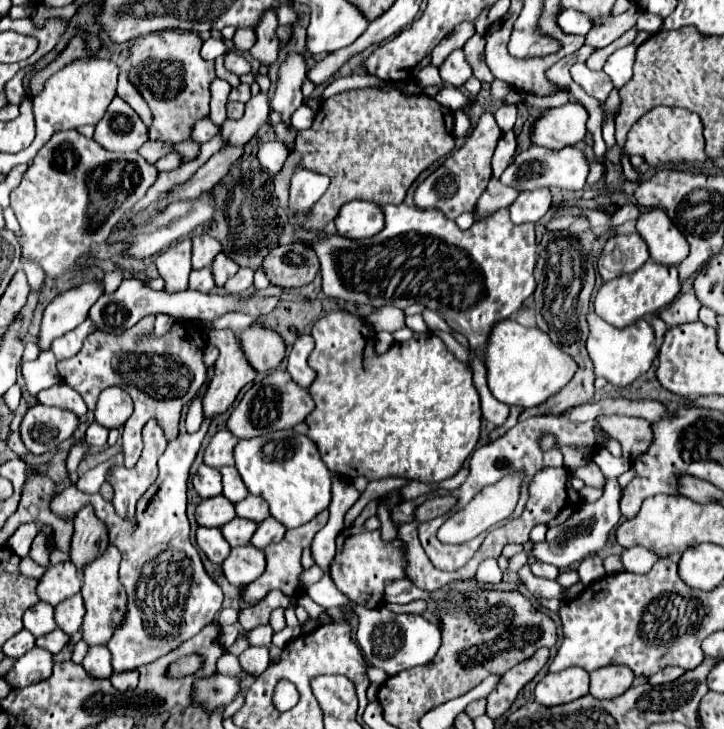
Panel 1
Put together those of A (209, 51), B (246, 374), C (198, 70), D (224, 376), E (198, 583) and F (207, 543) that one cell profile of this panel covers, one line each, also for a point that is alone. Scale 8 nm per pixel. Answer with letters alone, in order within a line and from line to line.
A
B D
C
E
F

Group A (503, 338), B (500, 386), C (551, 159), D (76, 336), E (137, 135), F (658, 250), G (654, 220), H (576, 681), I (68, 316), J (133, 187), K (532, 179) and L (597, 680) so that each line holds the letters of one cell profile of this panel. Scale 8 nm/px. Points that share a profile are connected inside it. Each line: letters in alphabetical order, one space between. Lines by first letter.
A B
C K
D
E
F G
H
I
J
L

